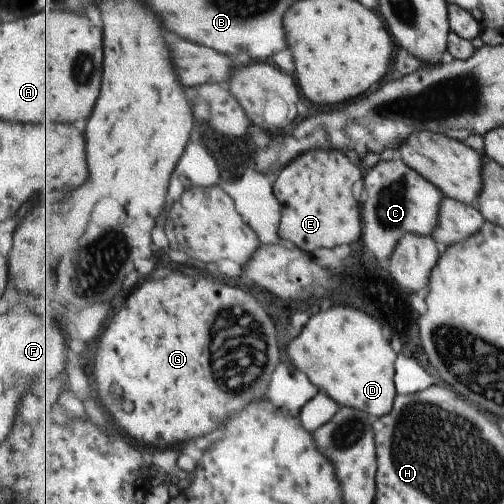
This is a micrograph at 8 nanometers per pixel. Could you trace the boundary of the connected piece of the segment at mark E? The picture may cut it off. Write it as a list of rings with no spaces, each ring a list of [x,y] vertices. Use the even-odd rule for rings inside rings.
[[[319,150],[299,156],[299,160],[291,162],[279,173],[275,182],[274,193],[283,210],[280,235],[308,253],[317,248],[337,248],[341,244],[357,242],[364,230],[353,186],[361,178],[359,166],[355,166],[341,150]]]

